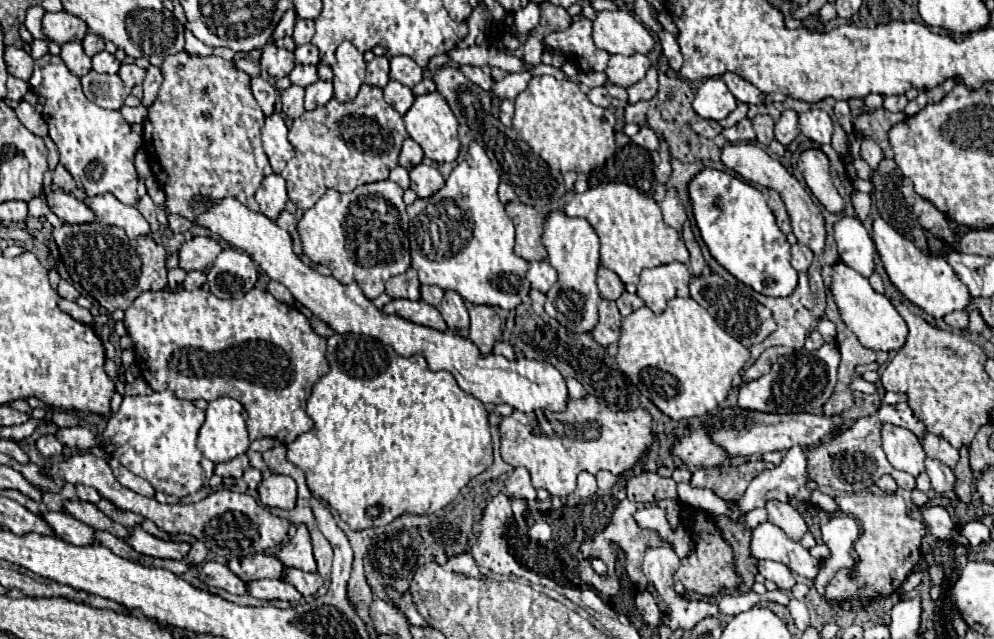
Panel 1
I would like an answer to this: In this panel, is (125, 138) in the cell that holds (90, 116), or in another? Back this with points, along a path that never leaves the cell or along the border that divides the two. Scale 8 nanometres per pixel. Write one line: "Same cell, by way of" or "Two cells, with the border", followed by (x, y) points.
Same cell, by way of (122, 139)

